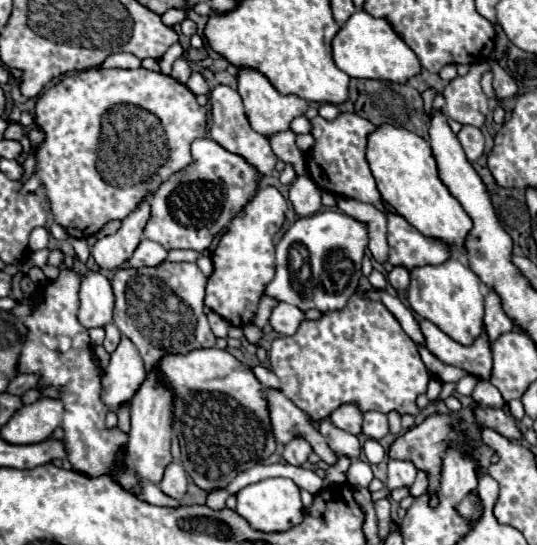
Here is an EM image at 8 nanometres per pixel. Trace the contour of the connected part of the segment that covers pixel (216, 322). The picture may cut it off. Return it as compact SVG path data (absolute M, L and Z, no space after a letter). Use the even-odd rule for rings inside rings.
M210 311L208 313L208 321L210 321L210 327L212 327L216 337L226 337L226 329L228 329L228 321L226 319L222 319L218 313Z

